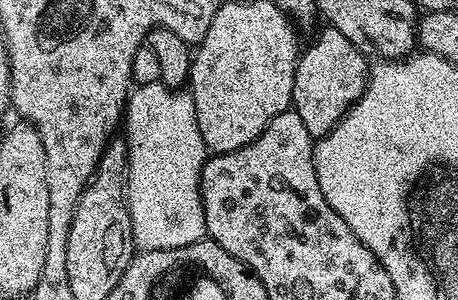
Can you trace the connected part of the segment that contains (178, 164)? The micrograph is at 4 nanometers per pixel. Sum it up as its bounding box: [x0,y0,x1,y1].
[125,81,209,251]

